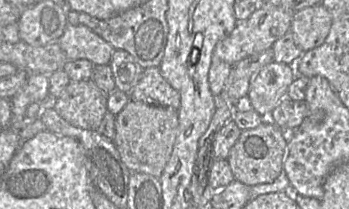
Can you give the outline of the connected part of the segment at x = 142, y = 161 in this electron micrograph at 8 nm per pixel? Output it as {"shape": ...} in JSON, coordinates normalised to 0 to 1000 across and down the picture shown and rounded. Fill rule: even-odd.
{"shape":[[[370,478],[330,560],[324,679],[367,813],[456,852],[481,775],[510,641],[510,526]]]}

